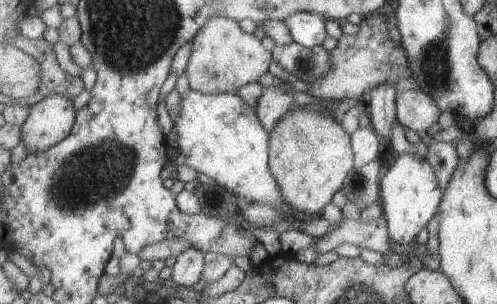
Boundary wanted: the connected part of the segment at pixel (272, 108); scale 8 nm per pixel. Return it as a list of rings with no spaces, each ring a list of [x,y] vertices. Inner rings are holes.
[[[263,88],[263,94],[256,106],[260,123],[272,133],[276,126],[287,116],[295,106],[294,96],[282,88]]]

